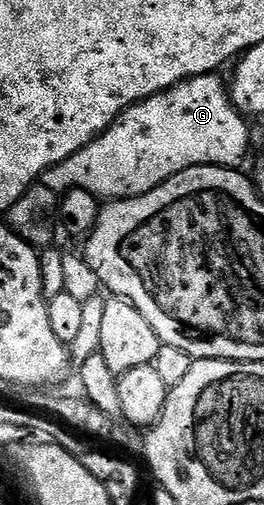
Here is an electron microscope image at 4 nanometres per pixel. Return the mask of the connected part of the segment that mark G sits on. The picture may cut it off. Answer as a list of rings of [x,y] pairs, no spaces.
[[[213,74],[210,76],[195,76],[189,80],[180,80],[173,88],[162,90],[158,94],[154,94],[150,98],[140,100],[134,106],[130,106],[125,110],[110,127],[105,130],[98,138],[93,140],[84,147],[78,154],[74,154],[70,158],[66,158],[66,162],[58,162],[58,166],[48,168],[42,173],[39,183],[45,184],[50,190],[54,190],[57,194],[63,194],[74,190],[90,190],[90,194],[100,197],[101,201],[111,202],[114,200],[126,200],[130,196],[144,196],[150,190],[154,190],[162,182],[166,182],[174,174],[178,174],[187,168],[236,168],[244,160],[244,155],[248,152],[248,124],[244,113],[239,112],[232,105],[232,97],[230,88],[227,83],[220,81],[219,75]]]

